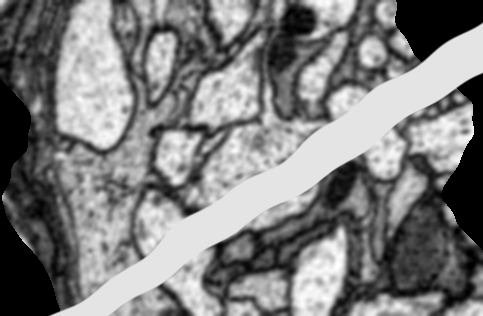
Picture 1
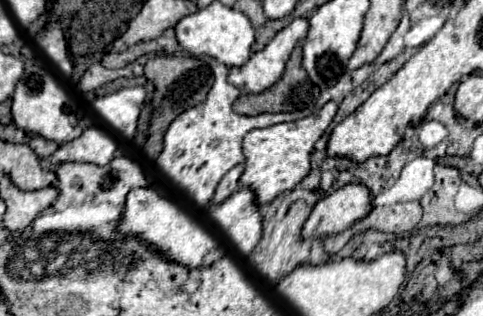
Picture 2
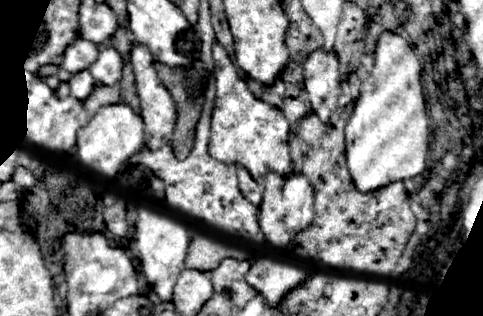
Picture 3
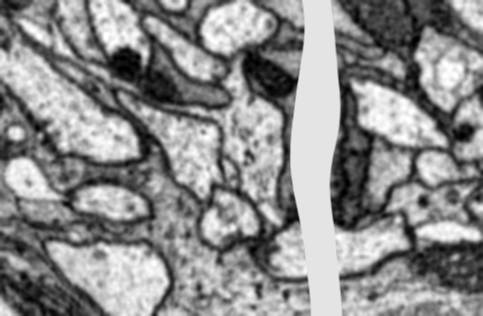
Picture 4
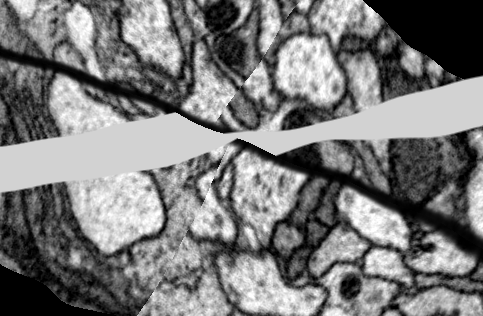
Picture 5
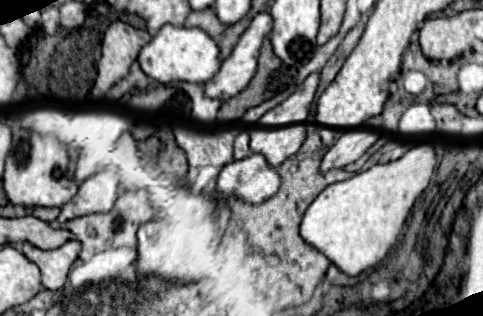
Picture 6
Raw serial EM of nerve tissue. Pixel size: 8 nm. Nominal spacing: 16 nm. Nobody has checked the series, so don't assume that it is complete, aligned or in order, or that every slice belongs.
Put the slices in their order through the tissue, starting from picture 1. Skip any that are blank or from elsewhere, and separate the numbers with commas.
1, 5, 2, 6, 3, 4

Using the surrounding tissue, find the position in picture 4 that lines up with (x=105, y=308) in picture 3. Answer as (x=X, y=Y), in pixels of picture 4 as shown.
(x=473, y=90)

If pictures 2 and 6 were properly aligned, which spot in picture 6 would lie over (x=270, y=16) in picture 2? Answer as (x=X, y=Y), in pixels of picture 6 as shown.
(x=228, y=22)

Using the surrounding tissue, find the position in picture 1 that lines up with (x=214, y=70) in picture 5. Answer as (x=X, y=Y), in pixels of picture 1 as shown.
(x=255, y=61)

